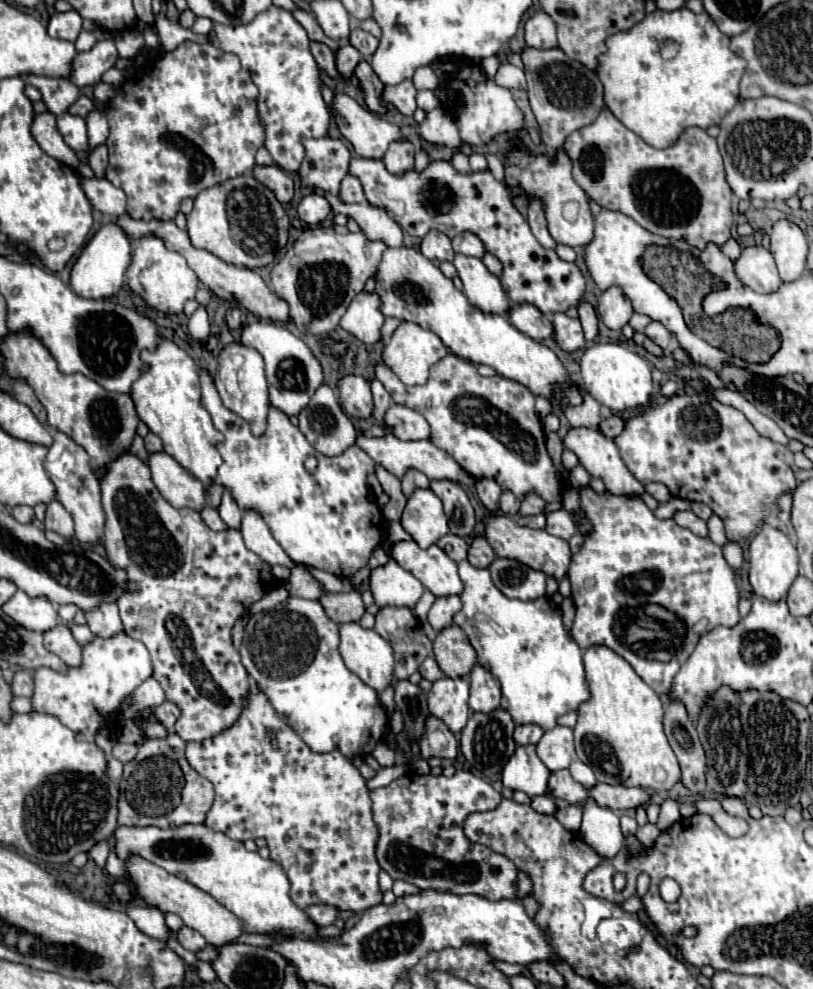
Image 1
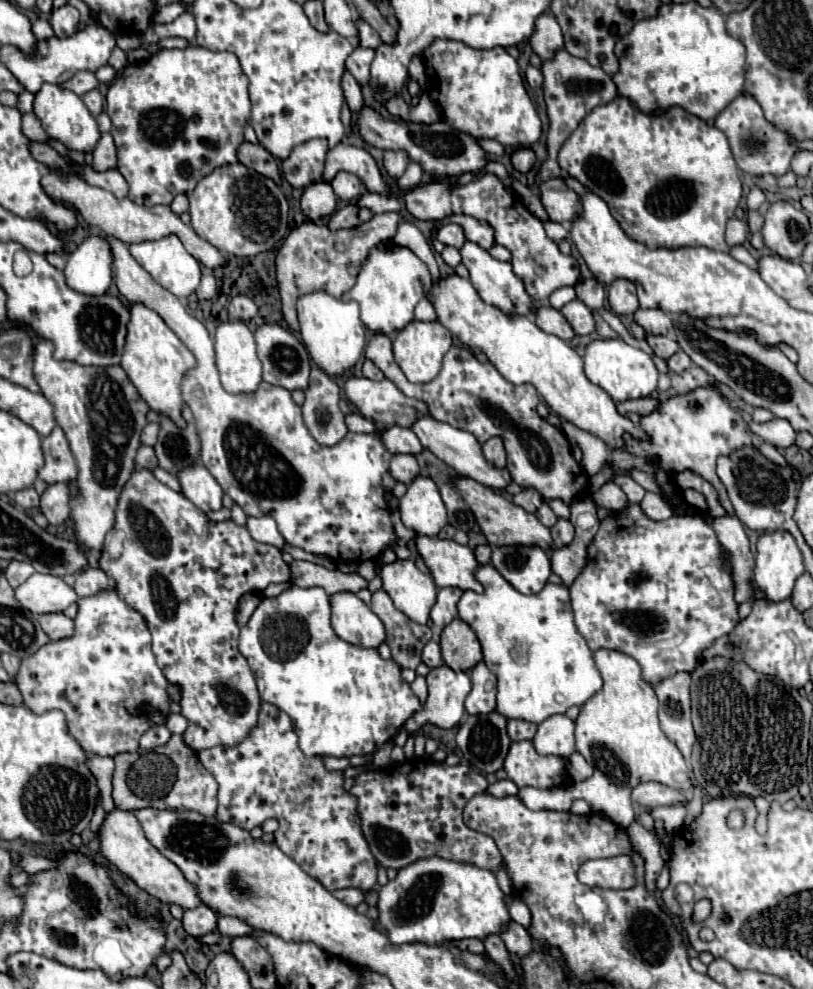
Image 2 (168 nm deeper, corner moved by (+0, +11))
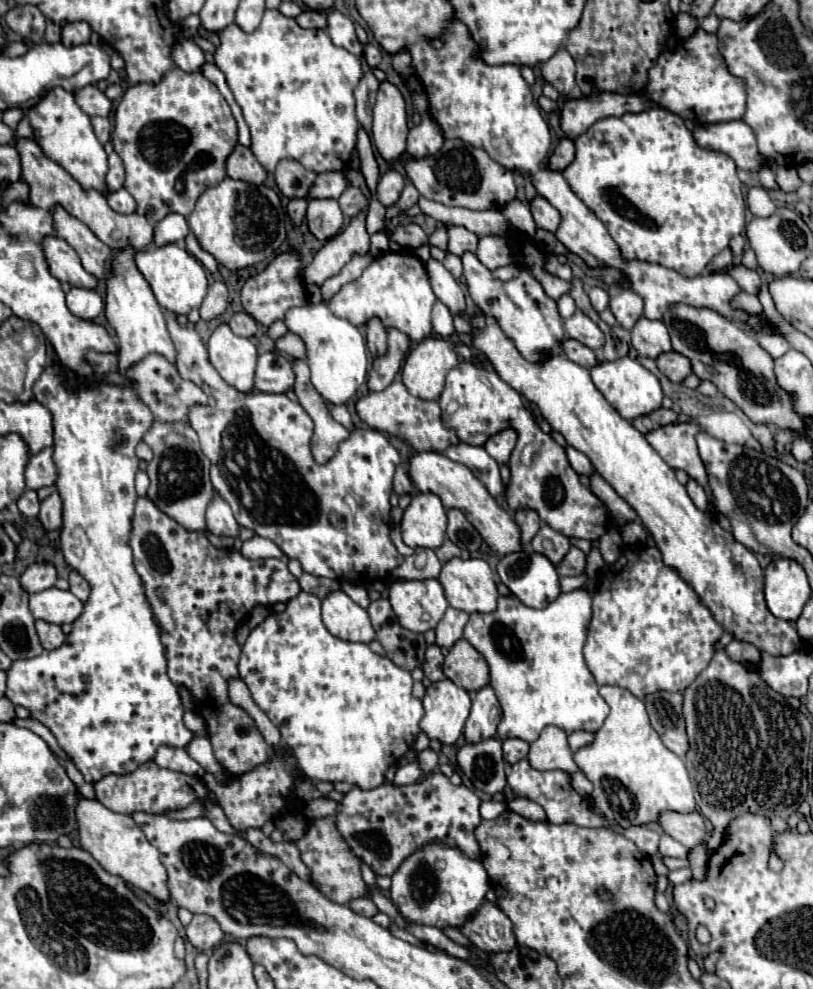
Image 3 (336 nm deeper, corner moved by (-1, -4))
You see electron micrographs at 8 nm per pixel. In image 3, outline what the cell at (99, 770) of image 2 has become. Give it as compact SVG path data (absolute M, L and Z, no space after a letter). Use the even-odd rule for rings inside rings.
M13 719L13 723L15 725L19 725L19 727L29 727L31 731L35 731L39 737L43 737L45 741L47 741L47 745L53 749L53 753L57 755L57 757L61 757L63 761L71 761L69 759L69 755L63 751L63 749L59 749L59 745L57 745L57 741L55 741L55 735L51 735L51 731L47 729L47 727L43 727L41 723L35 723L35 721L27 721L27 719Z

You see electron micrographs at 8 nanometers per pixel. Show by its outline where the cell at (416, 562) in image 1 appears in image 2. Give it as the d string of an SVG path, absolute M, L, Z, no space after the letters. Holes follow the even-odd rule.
M418 536L416 546L438 588L452 586L460 590L474 590L478 594L484 592L482 584L474 576L478 568L474 548L462 546L454 540L440 540L430 536Z

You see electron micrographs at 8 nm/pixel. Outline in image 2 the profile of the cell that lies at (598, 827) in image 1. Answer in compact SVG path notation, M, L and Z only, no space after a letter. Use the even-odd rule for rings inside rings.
M574 752L574 754L568 758L568 768L570 768L570 774L572 774L572 778L574 778L576 782L582 782L582 780L586 780L586 778L592 776L590 764L588 764L588 762L584 760L584 756L578 754L578 752Z

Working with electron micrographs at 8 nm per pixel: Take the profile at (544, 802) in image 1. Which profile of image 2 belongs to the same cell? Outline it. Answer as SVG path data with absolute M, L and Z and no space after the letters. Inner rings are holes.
M596 650L596 668L604 680L604 688L590 698L576 720L576 752L580 752L594 768L594 774L584 782L568 787L538 790L520 788L518 798L530 810L558 810L568 812L572 800L582 798L590 804L594 814L604 814L614 824L628 828L632 824L632 788L642 780L662 782L670 788L688 790L692 788L690 772L680 750L666 738L658 724L658 698L648 682L640 676L640 666L634 658L614 652Z

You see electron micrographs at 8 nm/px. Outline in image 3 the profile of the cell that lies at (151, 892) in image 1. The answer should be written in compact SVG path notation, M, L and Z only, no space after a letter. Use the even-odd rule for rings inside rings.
M79 797L77 807L77 823L79 823L79 837L85 851L89 851L99 865L111 873L121 877L125 883L149 893L159 903L169 901L169 887L167 887L167 869L159 861L159 851L147 841L143 831L137 827L131 815L119 815L103 807L103 803L87 801Z

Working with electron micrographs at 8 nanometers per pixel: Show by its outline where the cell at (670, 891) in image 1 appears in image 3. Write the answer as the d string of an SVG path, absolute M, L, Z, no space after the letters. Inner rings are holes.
M677 869L677 871L671 871L669 875L667 875L667 879L669 879L669 883L671 885L679 885L679 883L685 883L685 881L689 881L691 879L691 869Z

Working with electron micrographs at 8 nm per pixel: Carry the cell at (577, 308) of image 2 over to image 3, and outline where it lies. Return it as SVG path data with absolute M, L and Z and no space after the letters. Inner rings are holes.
M577 311L573 317L565 319L565 335L577 339L579 343L583 343L589 349L597 349L605 343L601 329L581 311Z

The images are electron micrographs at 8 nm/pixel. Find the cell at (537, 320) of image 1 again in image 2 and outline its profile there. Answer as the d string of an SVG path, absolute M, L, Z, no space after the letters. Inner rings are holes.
M538 308L536 310L536 324L538 328L542 328L548 334L554 334L566 342L570 342L574 338L574 330L568 324L568 320L554 308Z

